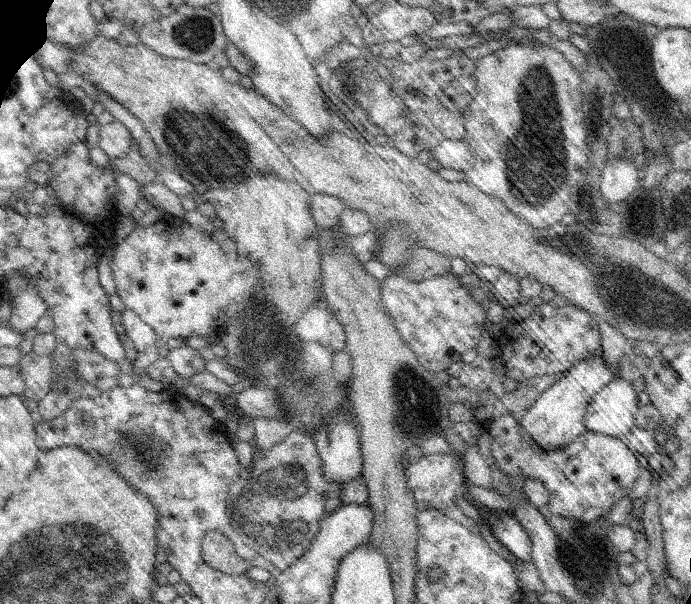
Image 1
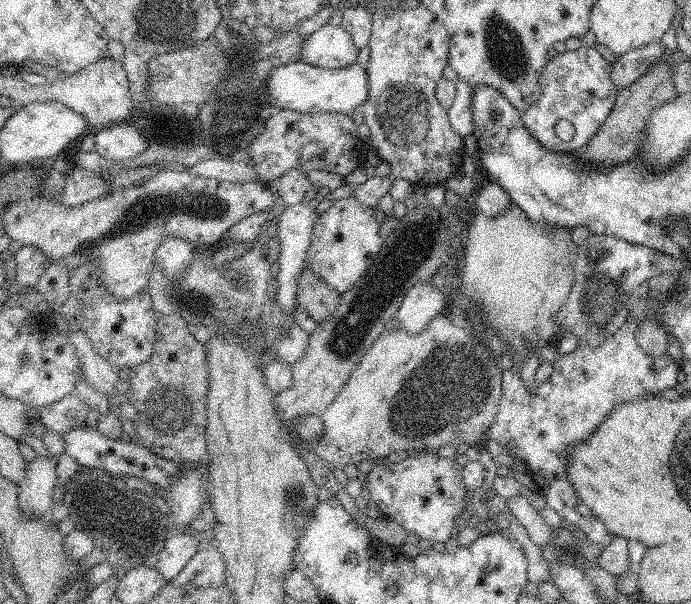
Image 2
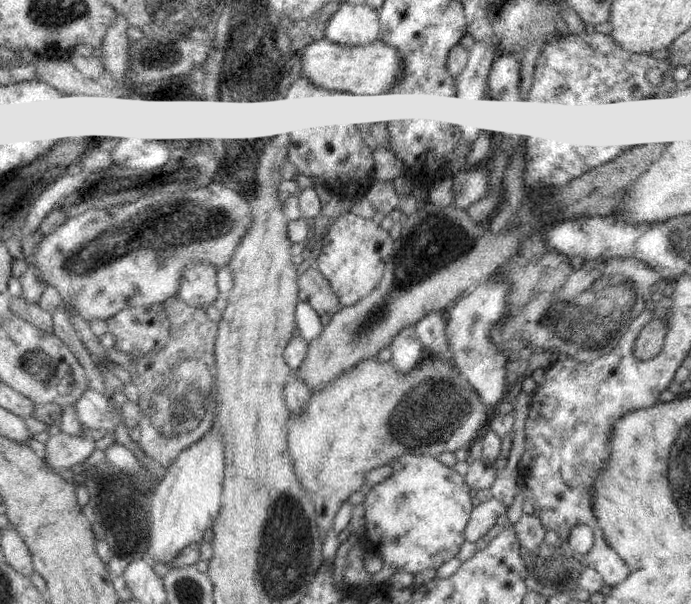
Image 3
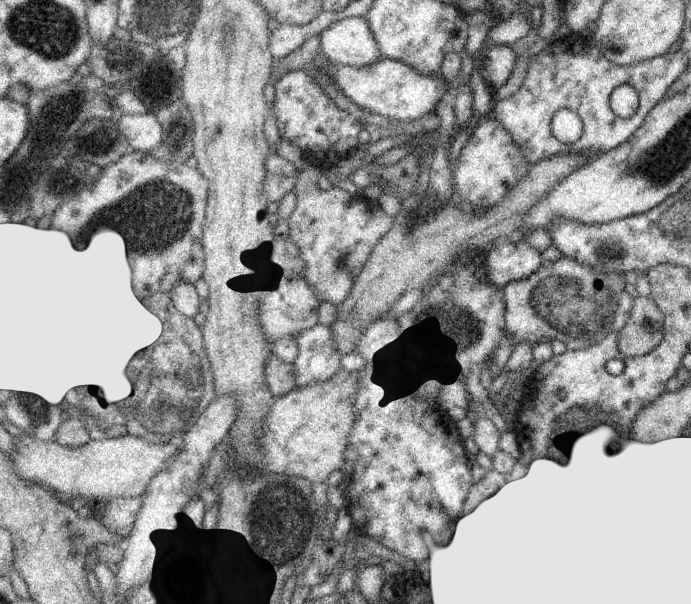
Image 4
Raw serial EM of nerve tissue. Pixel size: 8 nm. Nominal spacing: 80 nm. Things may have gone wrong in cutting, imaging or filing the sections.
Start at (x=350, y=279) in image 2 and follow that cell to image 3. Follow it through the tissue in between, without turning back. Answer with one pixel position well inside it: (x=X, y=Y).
(x=352, y=255)

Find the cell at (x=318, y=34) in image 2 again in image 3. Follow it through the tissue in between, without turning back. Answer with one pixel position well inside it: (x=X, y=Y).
(x=351, y=26)

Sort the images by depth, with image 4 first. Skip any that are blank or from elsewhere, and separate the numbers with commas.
4, 1, 3, 2

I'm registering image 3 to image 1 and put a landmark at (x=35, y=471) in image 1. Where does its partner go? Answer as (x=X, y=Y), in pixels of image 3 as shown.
(x=648, y=563)

